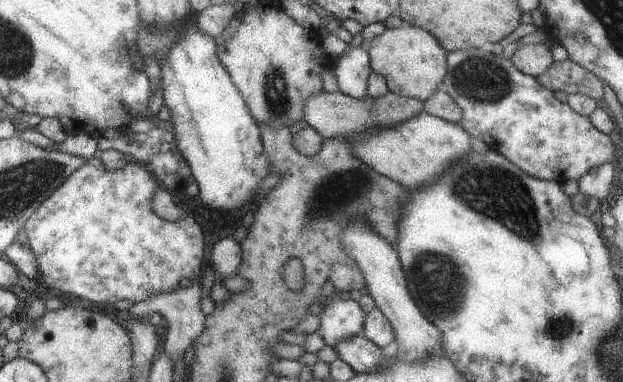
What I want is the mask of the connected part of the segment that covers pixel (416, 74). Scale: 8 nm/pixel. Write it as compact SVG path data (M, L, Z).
M414 25L406 26L406 28L390 28L384 29L380 34L372 38L366 47L366 54L369 58L369 69L372 73L383 76L387 92L397 94L401 97L410 97L424 102L442 82L446 74L446 57L449 52L438 44L438 41L425 30L415 27Z

